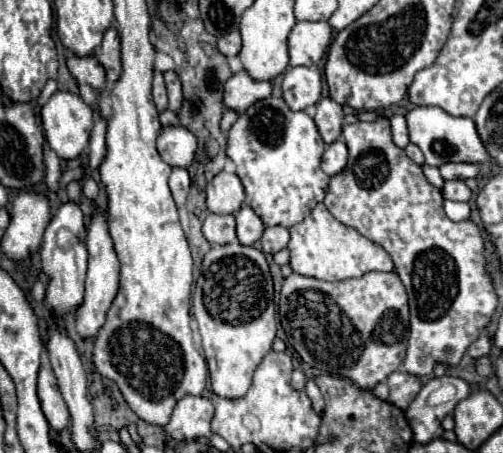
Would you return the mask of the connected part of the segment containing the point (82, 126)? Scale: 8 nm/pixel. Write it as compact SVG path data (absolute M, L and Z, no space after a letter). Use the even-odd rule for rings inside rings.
M56 91L50 97L50 101L42 107L42 125L44 125L44 135L50 147L56 151L56 155L62 161L70 161L80 157L88 147L90 131L94 127L94 117L92 117L92 109L82 101L80 95L68 91Z

